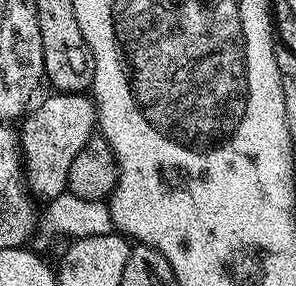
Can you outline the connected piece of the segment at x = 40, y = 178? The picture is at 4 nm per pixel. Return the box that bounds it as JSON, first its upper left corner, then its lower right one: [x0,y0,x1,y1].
[18,93,98,201]

